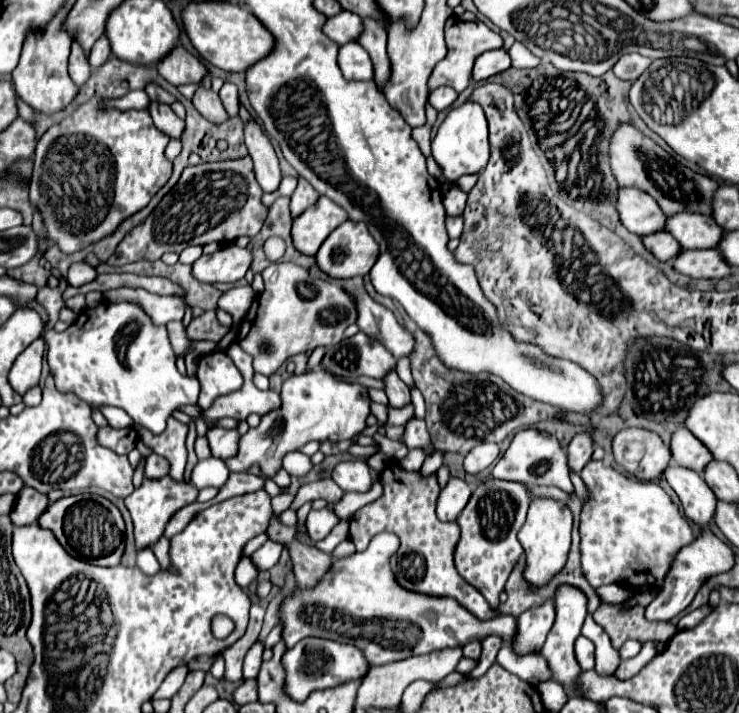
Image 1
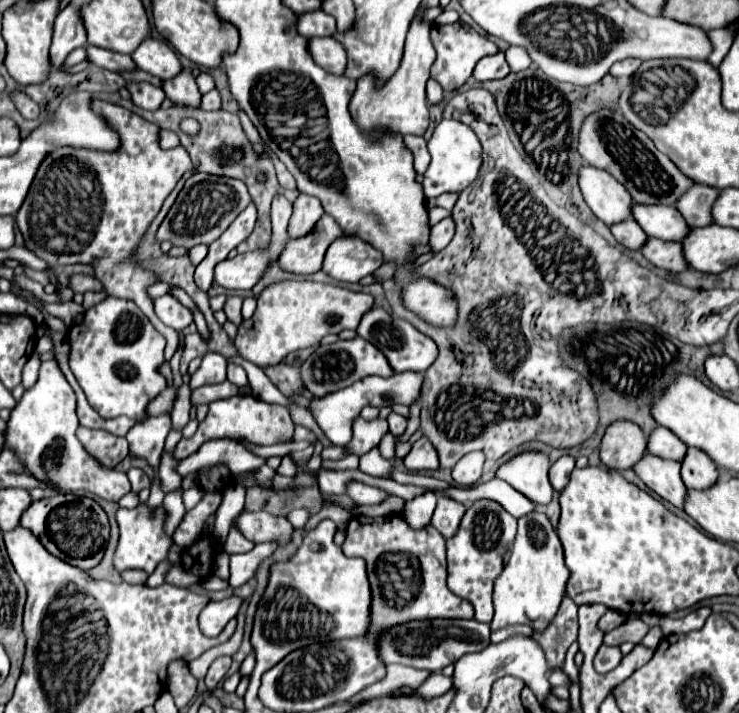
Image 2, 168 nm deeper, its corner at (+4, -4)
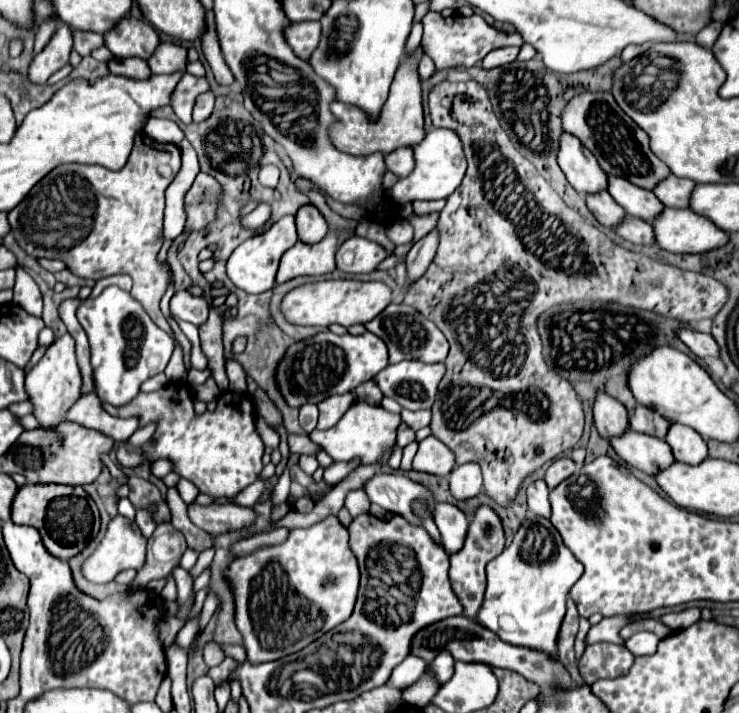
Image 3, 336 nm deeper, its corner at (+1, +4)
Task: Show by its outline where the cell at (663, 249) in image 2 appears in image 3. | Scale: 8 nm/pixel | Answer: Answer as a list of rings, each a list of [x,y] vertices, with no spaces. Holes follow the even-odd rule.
[[[626,215],[624,223],[620,227],[614,229],[622,239],[636,243],[636,245],[656,245],[656,235],[654,235],[654,227],[648,221],[642,219],[634,219],[630,215]]]

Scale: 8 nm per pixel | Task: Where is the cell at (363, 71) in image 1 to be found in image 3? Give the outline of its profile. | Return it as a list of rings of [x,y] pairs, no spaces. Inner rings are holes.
[[[320,21],[314,23],[292,23],[286,29],[286,41],[294,49],[294,53],[302,59],[310,59],[310,55],[316,51],[320,43],[322,27]]]

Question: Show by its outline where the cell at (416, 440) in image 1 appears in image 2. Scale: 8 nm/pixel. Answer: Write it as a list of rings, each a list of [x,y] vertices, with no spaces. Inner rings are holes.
[[[421,437],[413,449],[409,451],[409,455],[403,459],[405,467],[409,471],[435,471],[439,469],[439,459],[437,459],[437,451],[435,447],[429,443],[427,437]]]

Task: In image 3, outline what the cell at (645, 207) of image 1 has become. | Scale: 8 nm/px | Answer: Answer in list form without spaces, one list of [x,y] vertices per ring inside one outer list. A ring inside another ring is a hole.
[[[564,133],[560,137],[558,163],[570,181],[570,185],[582,195],[594,195],[608,189],[608,175],[602,171],[594,155],[574,135]]]

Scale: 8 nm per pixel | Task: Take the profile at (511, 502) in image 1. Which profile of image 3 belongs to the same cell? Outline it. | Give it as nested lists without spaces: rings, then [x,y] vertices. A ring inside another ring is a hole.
[[[488,505],[478,507],[468,525],[468,533],[466,533],[466,541],[462,549],[450,557],[450,583],[452,583],[454,593],[464,605],[466,617],[474,619],[478,611],[482,609],[484,593],[486,593],[486,563],[498,557],[502,549],[504,549],[504,527],[502,527],[500,515]]]

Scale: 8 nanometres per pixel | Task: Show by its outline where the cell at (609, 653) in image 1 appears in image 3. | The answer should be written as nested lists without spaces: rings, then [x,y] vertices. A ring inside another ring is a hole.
[[[596,643],[588,645],[584,655],[580,657],[580,675],[588,685],[592,685],[598,679],[614,679],[620,675],[626,675],[634,661],[634,655],[614,643]]]

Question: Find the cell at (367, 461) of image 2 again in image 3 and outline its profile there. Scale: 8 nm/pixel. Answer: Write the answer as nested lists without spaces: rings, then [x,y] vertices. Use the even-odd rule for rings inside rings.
[[[354,459],[354,461],[348,461],[348,463],[334,463],[332,467],[328,467],[326,471],[324,471],[323,479],[326,485],[334,485],[334,483],[340,483],[346,475],[350,475],[356,467],[360,467],[362,463],[358,461],[358,459]]]

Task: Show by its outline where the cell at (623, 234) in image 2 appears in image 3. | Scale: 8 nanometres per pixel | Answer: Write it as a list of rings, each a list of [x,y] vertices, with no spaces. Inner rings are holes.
[[[602,191],[602,193],[596,193],[596,195],[586,195],[586,203],[588,203],[590,211],[594,213],[594,217],[604,227],[614,229],[626,217],[626,211],[612,199],[612,195],[608,191]]]

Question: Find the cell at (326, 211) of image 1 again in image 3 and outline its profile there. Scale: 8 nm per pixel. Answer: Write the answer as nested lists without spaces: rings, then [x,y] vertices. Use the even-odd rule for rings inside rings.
[[[320,205],[320,209],[326,211],[326,221],[328,221],[328,233],[320,243],[308,245],[298,241],[294,247],[286,251],[280,259],[280,269],[276,274],[276,283],[284,283],[292,277],[298,275],[324,275],[336,269],[334,265],[334,251],[338,245],[338,235],[340,231],[350,231],[352,235],[356,233],[358,221],[346,219],[338,213],[334,213],[330,207]]]

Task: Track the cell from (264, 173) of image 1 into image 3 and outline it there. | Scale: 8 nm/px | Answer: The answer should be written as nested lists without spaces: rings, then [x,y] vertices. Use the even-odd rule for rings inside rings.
[[[284,215],[280,221],[276,221],[268,231],[264,231],[262,235],[256,235],[256,237],[250,237],[246,239],[242,245],[238,245],[234,249],[234,253],[230,255],[228,263],[226,263],[226,273],[228,273],[228,279],[244,289],[246,293],[262,293],[262,291],[268,291],[272,289],[274,285],[274,277],[276,277],[276,271],[278,271],[278,261],[282,257],[282,253],[286,249],[290,249],[294,243],[298,241],[298,235],[296,235],[296,225],[294,225],[294,215]]]

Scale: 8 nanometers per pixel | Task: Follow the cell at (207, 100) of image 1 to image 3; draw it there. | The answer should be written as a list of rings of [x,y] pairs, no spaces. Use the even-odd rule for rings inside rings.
[[[164,43],[162,47],[158,47],[156,55],[148,59],[152,73],[166,73],[166,75],[172,75],[176,71],[186,73],[186,63],[188,63],[186,49],[172,43]]]

